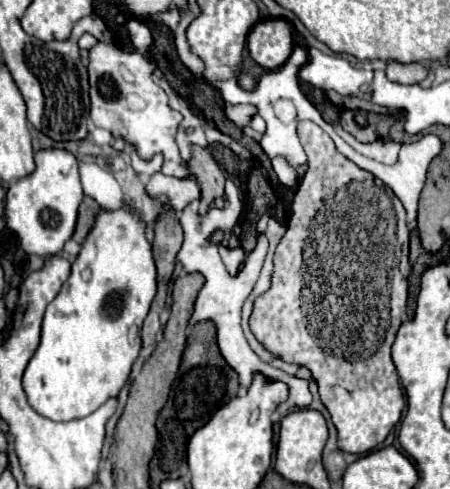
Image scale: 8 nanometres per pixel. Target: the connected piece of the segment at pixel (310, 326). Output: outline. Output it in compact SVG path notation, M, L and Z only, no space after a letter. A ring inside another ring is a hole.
M300 121L298 123L298 137L300 143L308 155L308 169L306 175L296 191L296 197L292 201L292 211L290 211L290 219L288 219L288 227L284 237L280 239L278 247L276 247L276 255L274 255L274 273L272 273L272 287L262 293L256 303L254 303L254 311L250 315L250 329L256 335L256 339L260 343L264 343L266 349L270 349L276 357L288 361L288 363L296 363L296 365L304 365L312 371L312 375L318 381L318 389L320 389L320 399L322 403L328 407L330 415L332 415L332 423L338 429L338 447L346 453L368 453L370 449L378 447L386 435L394 429L394 425L400 421L402 417L402 409L406 405L404 401L404 393L400 389L400 381L398 381L398 373L396 367L390 367L390 347L394 343L396 331L402 323L402 313L406 309L406 299L408 299L408 273L410 273L410 263L408 263L408 229L406 229L406 213L402 207L398 207L400 203L396 201L396 197L386 189L384 183L378 185L376 177L364 169L360 169L358 165L354 165L352 161L348 161L342 153L338 153L338 149L334 147L334 141L330 139L328 133L324 133L316 123L312 121Z

